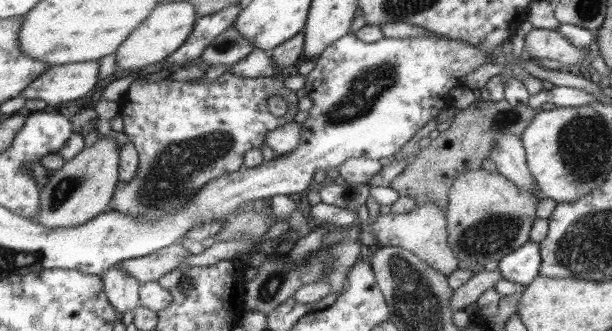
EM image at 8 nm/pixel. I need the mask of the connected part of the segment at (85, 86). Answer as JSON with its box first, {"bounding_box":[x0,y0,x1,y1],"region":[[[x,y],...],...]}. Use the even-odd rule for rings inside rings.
{"bounding_box":[21,61,98,104],"region":[[[98,61],[50,67],[21,96],[62,104],[86,96],[98,82]]]}

